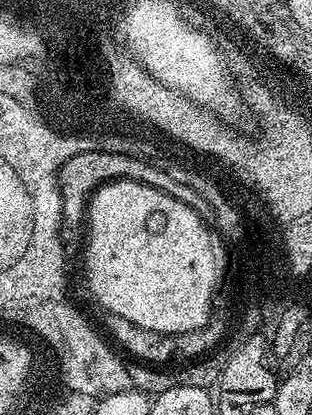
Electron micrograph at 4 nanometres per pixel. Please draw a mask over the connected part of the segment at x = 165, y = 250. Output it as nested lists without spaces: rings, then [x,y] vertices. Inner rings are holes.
[[[113,180],[111,184],[102,184],[92,193],[92,199],[88,202],[86,209],[86,224],[88,220],[88,241],[84,244],[84,280],[92,291],[92,296],[105,309],[105,313],[113,316],[127,318],[134,322],[134,326],[142,326],[146,330],[155,332],[181,332],[185,326],[195,327],[200,319],[208,313],[208,287],[210,278],[207,270],[209,268],[208,256],[212,250],[213,243],[208,241],[208,235],[213,229],[200,221],[200,216],[188,204],[175,200],[171,191],[166,190],[163,196],[156,196],[155,187],[151,184],[139,184],[129,180]]]

